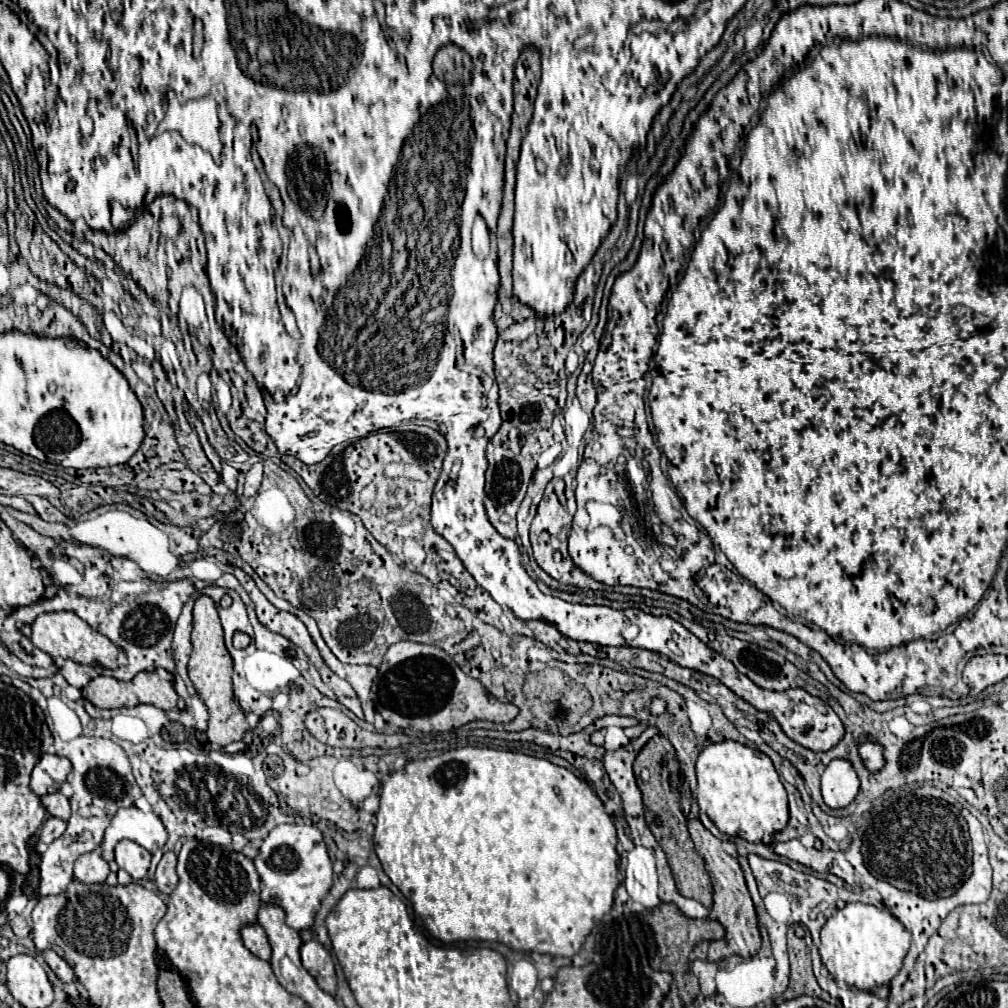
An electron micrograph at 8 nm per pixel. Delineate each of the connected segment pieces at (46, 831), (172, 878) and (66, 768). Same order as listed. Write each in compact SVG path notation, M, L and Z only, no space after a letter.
M50 817L44 825L42 825L42 833L40 833L40 841L42 843L52 843L54 839L58 839L62 833L66 831L66 821L62 819L56 819L56 817Z
M172 851L164 853L158 867L156 867L156 885L160 893L172 893L174 887L178 885L178 875L176 875L176 855Z
M42 755L42 759L36 763L32 777L30 777L30 789L42 797L48 793L56 793L60 785L66 781L66 775L72 771L72 763L60 755Z

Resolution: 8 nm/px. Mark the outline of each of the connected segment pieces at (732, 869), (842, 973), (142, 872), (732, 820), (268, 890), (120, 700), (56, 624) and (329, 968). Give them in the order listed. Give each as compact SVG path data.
M690 819L688 821L688 831L690 831L690 837L692 837L694 845L696 845L696 851L702 855L702 859L706 863L706 871L710 873L710 879L712 879L712 885L714 885L714 905L710 909L710 919L720 921L725 929L724 939L710 941L708 961L720 961L720 959L726 959L726 957L734 954L738 954L743 958L756 955L761 949L762 938L755 907L748 889L746 889L746 881L744 881L744 875L742 875L742 869L738 865L736 845L730 843L730 841L716 839L700 823L700 819Z
M848 903L832 915L822 927L820 957L836 983L870 991L884 983L902 969L902 961L910 947L908 929L888 911L864 903Z
M120 841L116 845L116 863L120 869L128 871L134 881L140 881L148 875L150 853L132 841Z
M722 741L704 747L696 761L696 801L712 823L726 835L742 837L750 843L764 835L780 833L788 823L786 789L768 755L736 741Z
M278 825L260 845L254 865L262 881L260 901L280 905L286 913L286 923L292 929L310 929L316 917L314 913L320 909L322 899L332 887L332 861L322 833L312 825Z
M158 668L154 672L139 672L132 681L118 681L114 677L96 677L92 679L92 683L88 683L88 687L82 689L82 697L86 701L90 701L94 707L100 709L118 709L118 707L134 707L138 703L150 703L158 709L174 709L178 703L178 695L174 691L173 675L163 668Z
M44 613L38 615L32 623L32 643L42 649L44 653L52 657L64 657L72 659L82 665L94 665L104 669L116 669L116 655L118 647L104 635L100 635L96 629L92 629L86 621L82 621L76 613Z
M308 941L300 948L300 957L303 967L306 967L318 985L322 985L324 991L330 995L336 993L336 973L334 973L334 961L330 953L322 947L318 941Z

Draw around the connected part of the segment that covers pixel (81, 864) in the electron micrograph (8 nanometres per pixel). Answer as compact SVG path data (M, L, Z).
M96 851L80 855L74 863L74 879L82 881L86 885L104 883L108 873L110 873L108 863L104 863L104 859L100 859L100 855Z

